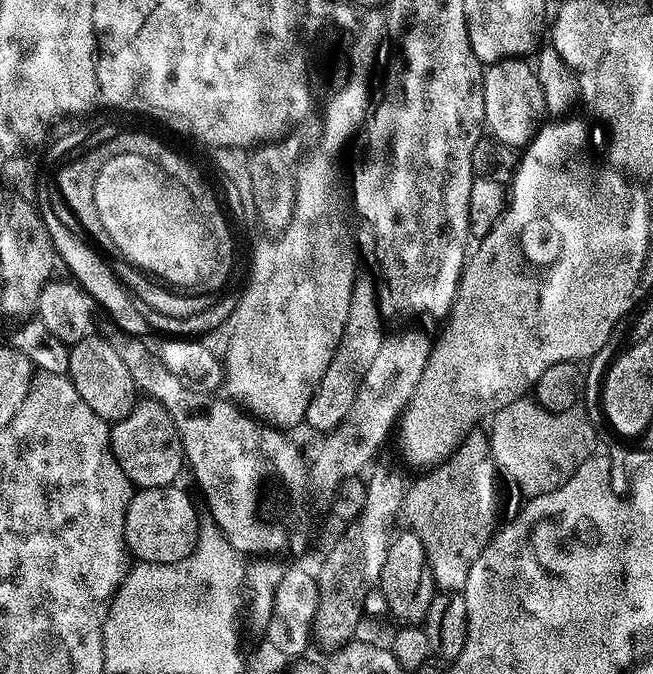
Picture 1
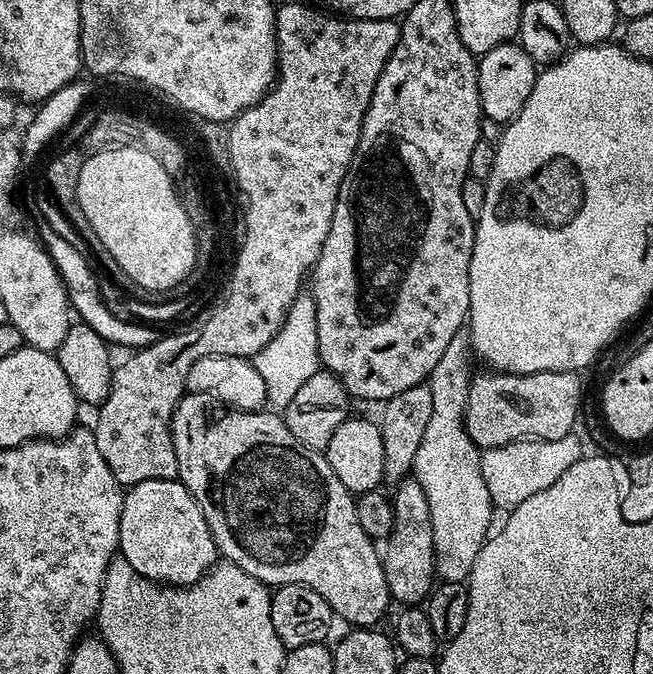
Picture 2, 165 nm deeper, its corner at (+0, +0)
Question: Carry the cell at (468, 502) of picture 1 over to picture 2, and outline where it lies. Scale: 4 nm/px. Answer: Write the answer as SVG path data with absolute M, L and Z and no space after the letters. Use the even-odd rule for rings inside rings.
M461 330L438 358L426 383L434 398L434 411L426 425L418 454L414 454L411 475L426 490L426 502L430 502L430 522L434 522L434 546L436 547L436 576L449 584L467 581L472 572L474 558L482 550L493 527L492 499L486 490L486 481L480 469L481 449L470 438L464 425L464 407L468 397L468 356L470 336Z

